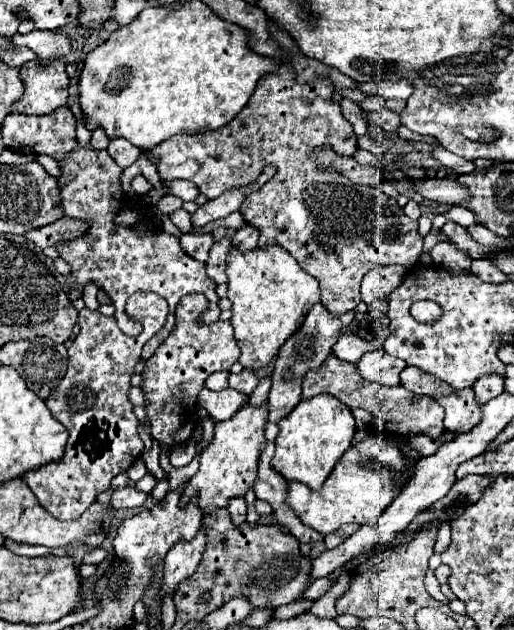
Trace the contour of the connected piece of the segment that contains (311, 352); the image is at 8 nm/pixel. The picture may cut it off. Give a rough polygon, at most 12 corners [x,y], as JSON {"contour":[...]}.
{"contour":[[312,306],[280,348],[268,410],[298,406],[304,374],[320,366],[354,312]]}

